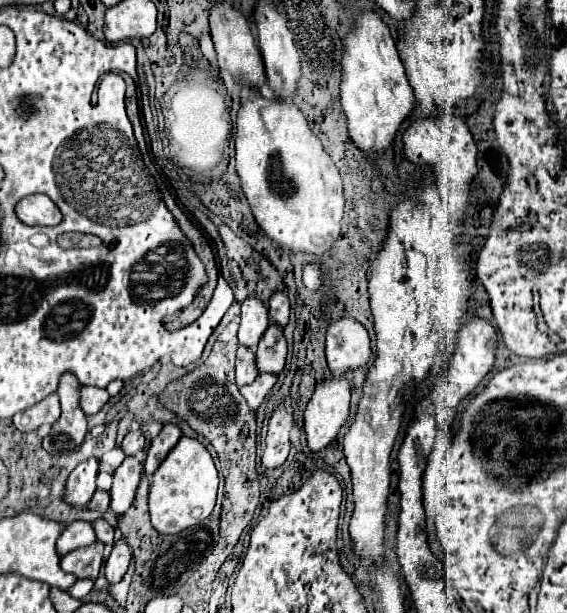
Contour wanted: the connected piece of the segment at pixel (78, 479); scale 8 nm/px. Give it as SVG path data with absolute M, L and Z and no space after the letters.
M91 457L83 463L79 463L73 473L69 475L65 489L63 489L63 499L73 505L73 507L85 507L89 499L95 493L95 479L97 479L97 459Z

